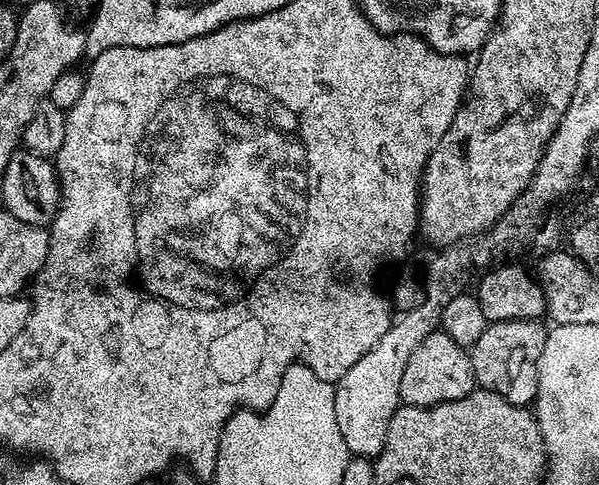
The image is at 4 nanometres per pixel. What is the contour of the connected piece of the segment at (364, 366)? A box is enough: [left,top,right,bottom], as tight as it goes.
[334,278,456,459]

